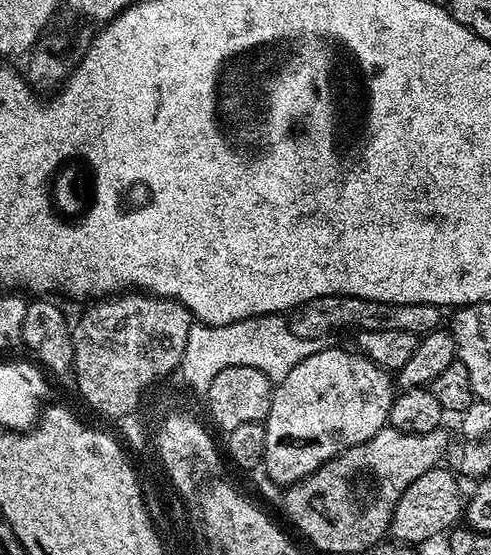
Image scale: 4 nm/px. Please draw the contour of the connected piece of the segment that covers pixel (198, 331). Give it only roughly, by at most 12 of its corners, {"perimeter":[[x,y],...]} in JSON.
{"perimeter":[[287,317],[193,324],[178,374],[206,388],[222,368],[267,370],[279,384],[325,339]]}

